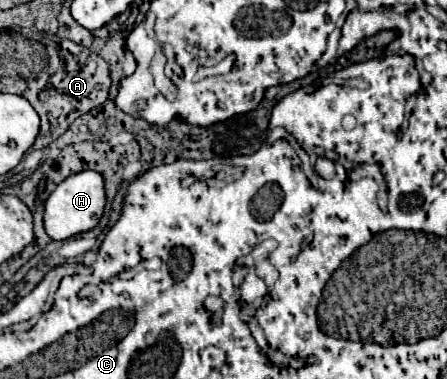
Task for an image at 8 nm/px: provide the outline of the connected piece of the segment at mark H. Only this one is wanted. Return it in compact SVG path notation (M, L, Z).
M84 170L74 176L68 176L64 182L56 186L56 190L46 200L44 212L44 226L52 240L66 240L80 232L92 230L98 226L106 206L106 192L104 192L104 178L96 170Z

